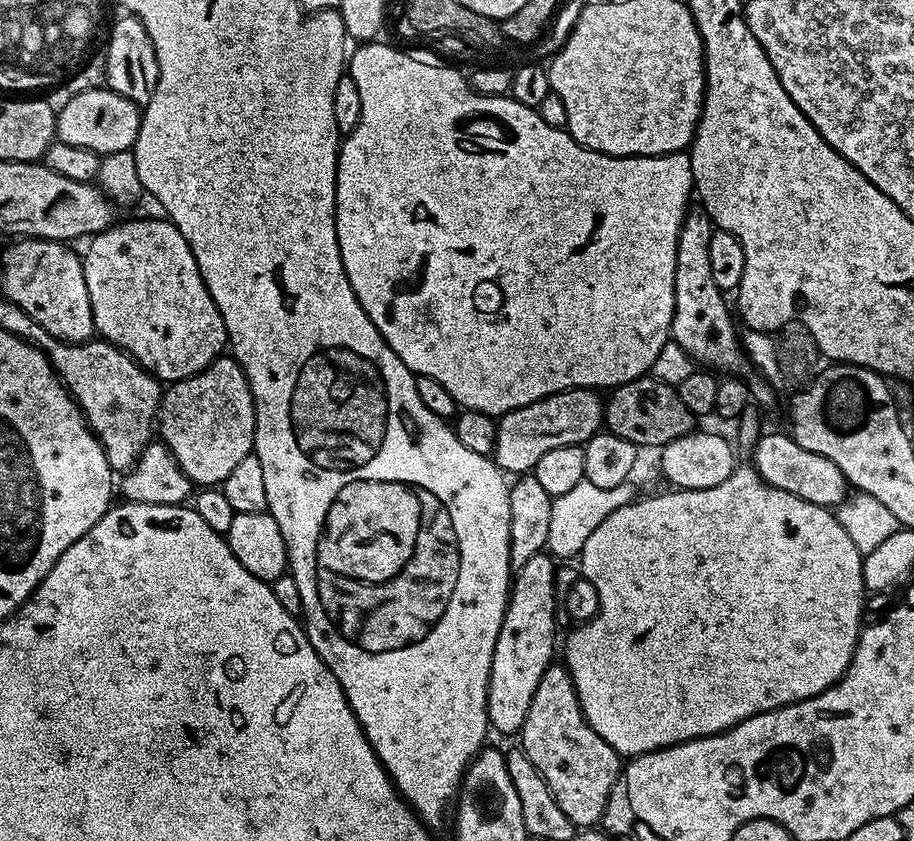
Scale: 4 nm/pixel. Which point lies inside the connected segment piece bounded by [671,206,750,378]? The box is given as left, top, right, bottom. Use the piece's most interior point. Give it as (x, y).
(702, 324)

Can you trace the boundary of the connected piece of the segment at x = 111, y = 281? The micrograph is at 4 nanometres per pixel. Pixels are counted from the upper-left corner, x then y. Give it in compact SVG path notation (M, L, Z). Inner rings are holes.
M167 218L160 220L124 220L113 223L111 228L105 232L95 233L87 241L88 249L82 252L84 261L84 273L86 274L86 290L90 290L90 306L94 314L96 332L99 339L107 340L109 344L128 353L133 360L137 360L144 369L161 382L175 382L185 380L194 374L198 374L204 368L209 368L216 359L225 351L228 343L226 326L222 322L222 314L218 314L218 306L214 306L214 298L210 298L210 290L206 290L206 282L202 282L202 274L198 270L198 262L194 262L194 254L182 238L182 234L173 226L172 221Z

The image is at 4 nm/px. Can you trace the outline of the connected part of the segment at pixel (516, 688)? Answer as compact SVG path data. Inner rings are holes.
M547 551L534 554L534 558L522 562L522 566L515 569L514 575L510 581L508 590L508 605L506 606L506 614L502 618L502 630L498 630L498 642L494 646L494 662L490 666L490 682L488 683L488 722L493 729L496 728L500 732L512 732L512 734L519 733L520 727L526 722L526 710L530 710L530 702L534 698L534 690L538 690L538 681L542 679L542 674L546 674L548 665L553 663L554 656L552 651L557 651L558 640L556 644L556 607L558 601L556 599L556 570L558 564L555 559Z

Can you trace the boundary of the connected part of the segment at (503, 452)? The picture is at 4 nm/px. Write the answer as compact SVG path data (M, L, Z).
M571 388L538 402L530 402L499 417L494 463L508 474L531 473L538 458L543 458L557 446L582 446L595 432L601 431L603 422L604 400L599 391L591 388Z

